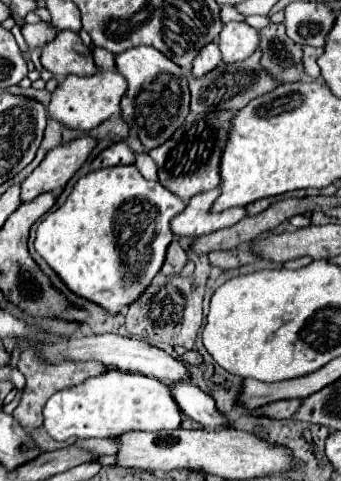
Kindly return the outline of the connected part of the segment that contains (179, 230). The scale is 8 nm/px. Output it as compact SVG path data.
M220 187L194 195L188 207L172 219L172 231L176 237L202 237L212 231L232 227L240 219L244 219L248 213L244 207L232 207L222 213L212 213L212 203L214 199L220 197Z

